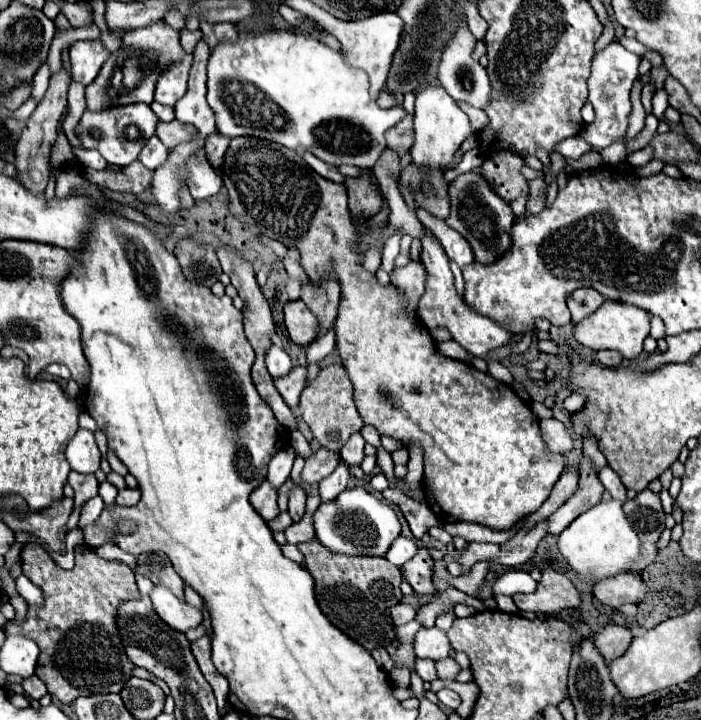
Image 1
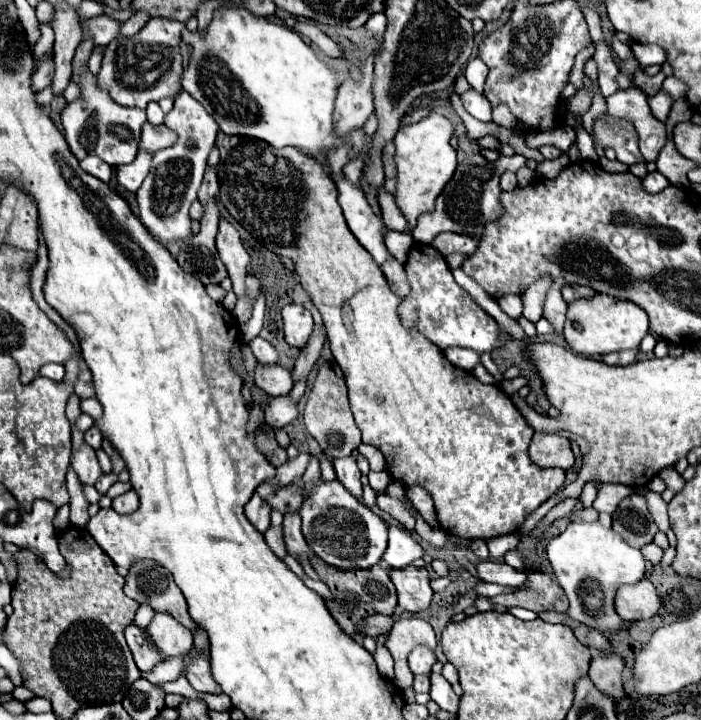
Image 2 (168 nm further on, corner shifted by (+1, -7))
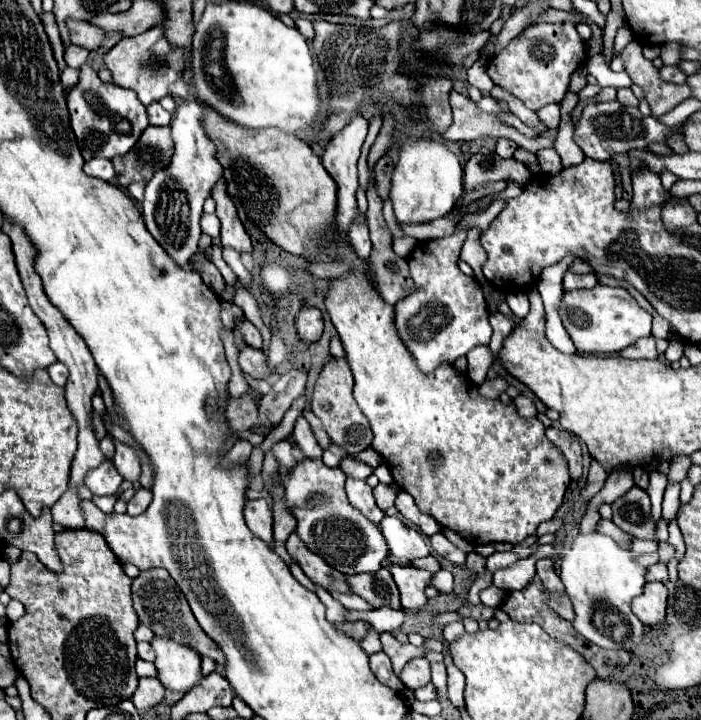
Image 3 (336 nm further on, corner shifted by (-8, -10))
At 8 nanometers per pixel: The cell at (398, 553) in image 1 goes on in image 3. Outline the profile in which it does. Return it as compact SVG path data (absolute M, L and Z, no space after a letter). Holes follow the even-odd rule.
M385 516L379 528L389 544L389 552L397 556L399 564L411 564L413 558L429 556L429 546L425 544L423 536L415 528L407 526L403 520Z

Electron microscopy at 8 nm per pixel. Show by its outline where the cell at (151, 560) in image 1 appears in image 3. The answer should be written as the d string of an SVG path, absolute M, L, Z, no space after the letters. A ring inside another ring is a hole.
M153 568L153 570L145 570L141 572L131 586L131 600L133 600L133 608L137 612L137 618L143 626L151 628L155 632L155 636L169 636L171 640L177 640L193 650L197 650L197 654L201 658L211 658L215 660L219 666L225 666L225 654L221 652L221 648L201 630L201 626L197 624L183 592L179 590L179 586L175 584L175 580L169 576L169 572L165 568Z

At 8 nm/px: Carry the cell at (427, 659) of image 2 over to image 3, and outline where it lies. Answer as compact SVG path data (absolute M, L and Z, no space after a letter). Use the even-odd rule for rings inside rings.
M413 658L411 662L405 664L405 668L399 674L399 680L409 688L417 690L429 682L431 670L429 670L429 660L425 658Z

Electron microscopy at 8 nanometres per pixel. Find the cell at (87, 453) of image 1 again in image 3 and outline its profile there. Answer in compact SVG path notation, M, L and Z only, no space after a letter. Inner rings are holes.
M105 460L99 468L95 468L93 472L89 472L85 476L85 486L95 496L113 496L113 494L117 494L121 482L123 482L121 474L115 470L113 462L109 462L109 460Z

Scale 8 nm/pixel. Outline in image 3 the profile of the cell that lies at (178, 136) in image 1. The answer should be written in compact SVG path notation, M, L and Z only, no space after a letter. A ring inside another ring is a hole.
M149 126L135 148L125 156L115 156L113 168L117 182L127 188L131 182L149 182L153 172L167 168L173 156L173 140L169 126Z

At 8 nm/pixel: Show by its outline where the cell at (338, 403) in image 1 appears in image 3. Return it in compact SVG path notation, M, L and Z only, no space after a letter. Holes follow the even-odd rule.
M333 358L329 364L325 364L325 368L321 370L321 374L315 382L311 408L313 408L313 414L323 422L323 428L329 434L329 438L335 444L343 446L347 450L347 454L353 456L371 446L373 432L369 428L367 416L361 412L361 408L357 406L357 402L353 398L353 376L351 376L351 370L349 370L349 364L345 358Z

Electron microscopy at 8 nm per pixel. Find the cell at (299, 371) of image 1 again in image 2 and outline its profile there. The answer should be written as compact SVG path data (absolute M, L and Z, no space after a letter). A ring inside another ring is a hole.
M258 363L256 367L256 385L260 389L264 389L270 397L278 397L278 395L288 395L294 387L292 381L292 373L280 365L272 365L272 367L264 367Z

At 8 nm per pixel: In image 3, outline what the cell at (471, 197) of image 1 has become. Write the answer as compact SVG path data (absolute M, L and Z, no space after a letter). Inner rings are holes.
M471 154L471 158L465 164L465 190L473 190L475 186L483 182L495 182L495 180L515 180L515 182L527 182L531 178L531 172L525 168L525 164L517 162L515 158L501 158L497 154Z

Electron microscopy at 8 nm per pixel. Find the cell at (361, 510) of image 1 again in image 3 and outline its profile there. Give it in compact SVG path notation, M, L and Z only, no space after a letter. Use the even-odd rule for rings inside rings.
M303 458L295 468L281 474L279 482L285 488L285 504L297 520L297 536L329 566L343 574L377 572L385 564L389 552L387 542L373 522L369 522L357 508L353 508L345 496L345 474L339 468L329 468L321 458Z

